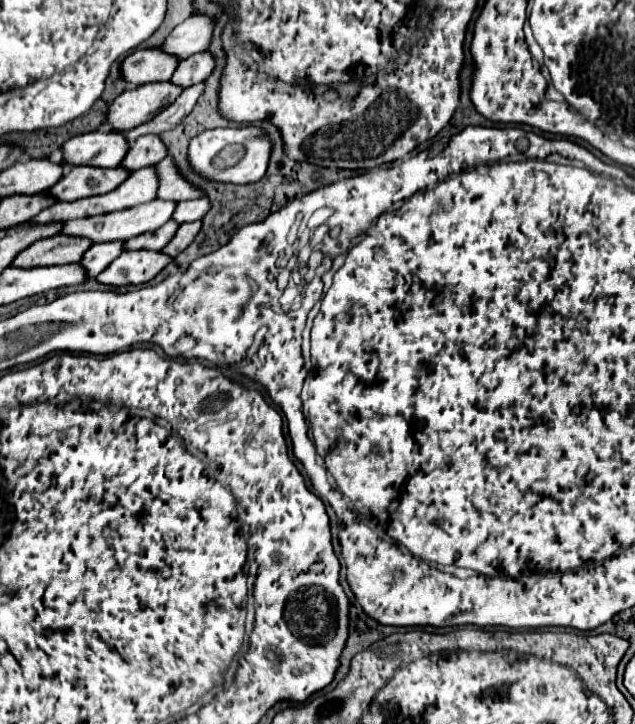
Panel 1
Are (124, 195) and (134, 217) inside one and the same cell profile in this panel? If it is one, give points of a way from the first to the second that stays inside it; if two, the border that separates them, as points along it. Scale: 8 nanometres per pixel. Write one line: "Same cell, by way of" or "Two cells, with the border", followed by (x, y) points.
Two cells, with the border (62, 225), (79, 218), (128, 210), (129, 208), (146, 204), (156, 197)

